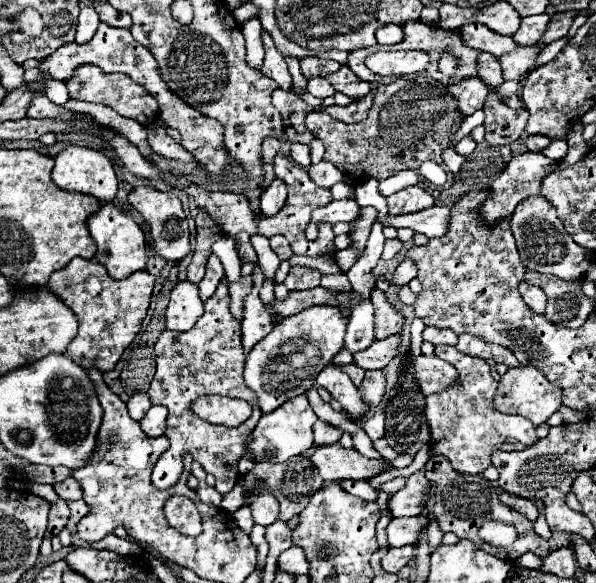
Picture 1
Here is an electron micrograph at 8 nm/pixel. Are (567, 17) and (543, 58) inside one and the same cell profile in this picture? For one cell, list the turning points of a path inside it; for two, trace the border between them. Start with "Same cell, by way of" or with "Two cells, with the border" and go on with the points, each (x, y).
Two cells, with the border (541, 49), (544, 49), (546, 46), (552, 45), (556, 40), (567, 37)

